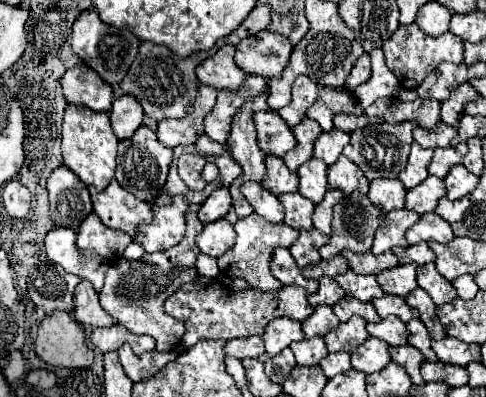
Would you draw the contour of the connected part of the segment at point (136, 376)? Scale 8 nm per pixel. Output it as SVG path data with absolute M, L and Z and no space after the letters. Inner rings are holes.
M123 345L117 353L119 353L119 361L121 361L121 365L131 381L151 379L153 375L159 373L159 369L163 369L169 361L173 361L177 357L175 351L171 351L171 353L151 351L151 353L135 355L129 345Z

